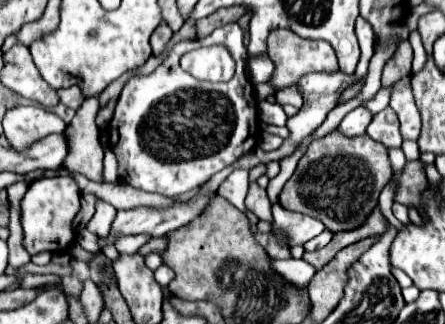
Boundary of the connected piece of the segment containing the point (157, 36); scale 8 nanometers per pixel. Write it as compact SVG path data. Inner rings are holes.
M166 23L160 25L160 27L152 33L152 37L150 37L152 55L160 55L160 53L166 49L166 45L168 45L170 39L172 39L172 31L170 31L170 27L168 27Z

